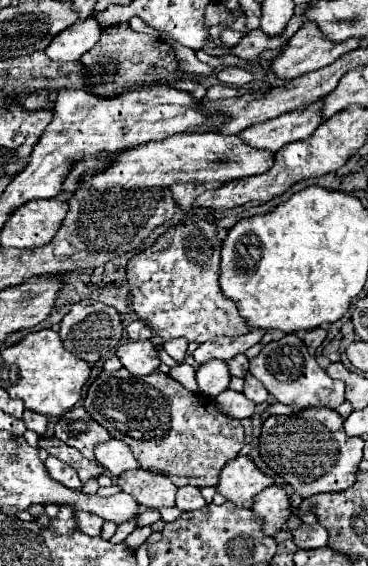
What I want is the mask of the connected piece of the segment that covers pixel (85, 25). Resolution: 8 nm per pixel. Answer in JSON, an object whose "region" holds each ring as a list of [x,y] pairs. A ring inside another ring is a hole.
{"region":[[[83,19],[77,21],[73,27],[61,31],[57,35],[57,39],[53,39],[49,43],[49,47],[45,49],[45,55],[51,61],[77,61],[85,51],[89,51],[101,35],[101,27],[95,19]]]}

